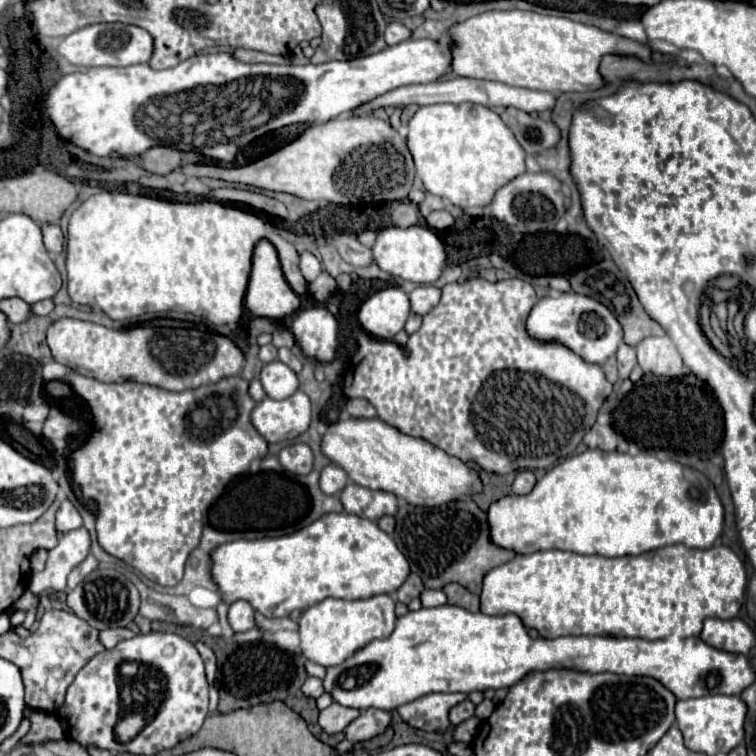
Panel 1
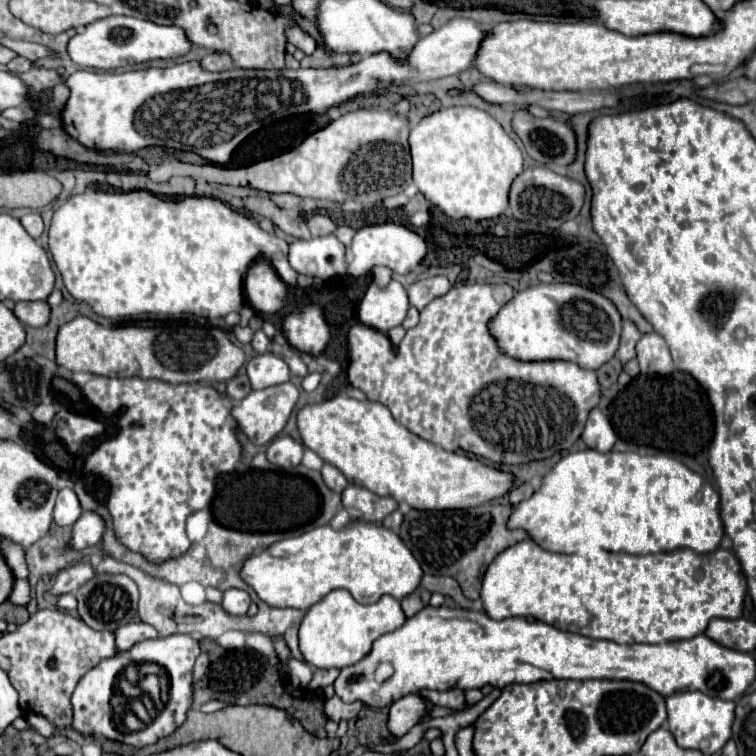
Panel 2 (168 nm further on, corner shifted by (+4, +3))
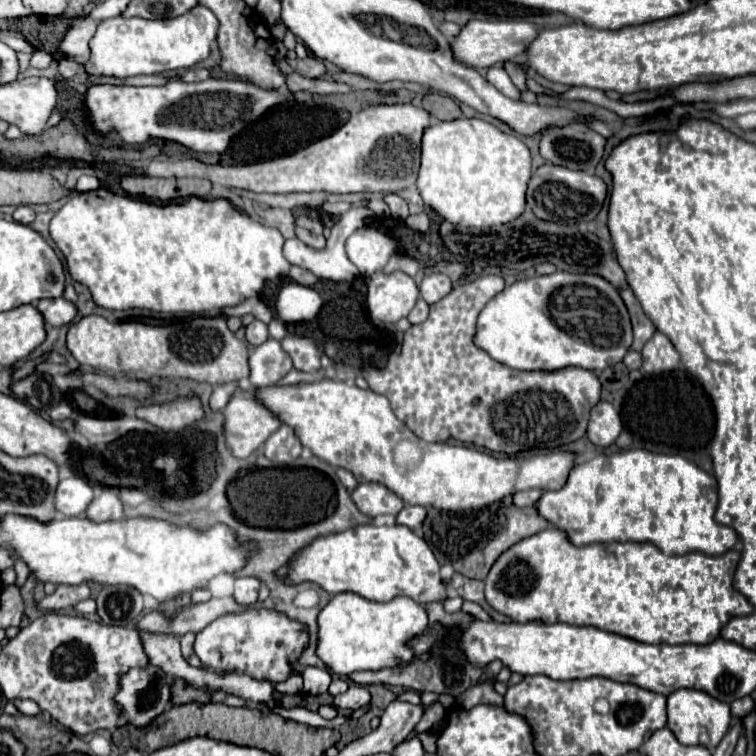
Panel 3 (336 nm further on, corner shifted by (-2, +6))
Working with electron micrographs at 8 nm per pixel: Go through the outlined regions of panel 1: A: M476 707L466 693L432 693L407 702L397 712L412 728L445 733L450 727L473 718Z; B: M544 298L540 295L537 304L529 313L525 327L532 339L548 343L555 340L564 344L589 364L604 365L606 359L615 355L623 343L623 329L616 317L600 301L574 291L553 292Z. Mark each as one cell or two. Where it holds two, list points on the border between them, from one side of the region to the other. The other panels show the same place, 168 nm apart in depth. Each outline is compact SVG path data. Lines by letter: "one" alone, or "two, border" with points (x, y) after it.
A: two, border (468, 699), (460, 701), (449, 711), (448, 719), (451, 726)
B: one

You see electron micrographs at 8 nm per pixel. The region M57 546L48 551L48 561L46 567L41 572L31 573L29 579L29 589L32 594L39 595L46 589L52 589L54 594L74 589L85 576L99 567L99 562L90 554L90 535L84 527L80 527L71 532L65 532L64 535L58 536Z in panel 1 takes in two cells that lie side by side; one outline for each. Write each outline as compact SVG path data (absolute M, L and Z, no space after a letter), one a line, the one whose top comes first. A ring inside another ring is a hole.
M80 527L71 532L65 532L64 535L58 536L57 546L48 551L48 561L46 567L41 572L31 573L29 579L29 589L32 594L39 595L46 589L52 589L54 594L67 592L67 576L74 567L78 566L90 553L90 535L84 527Z
M89 553L88 557L83 560L78 566L74 567L67 576L67 591L74 589L85 576L93 572L99 567L97 558Z

